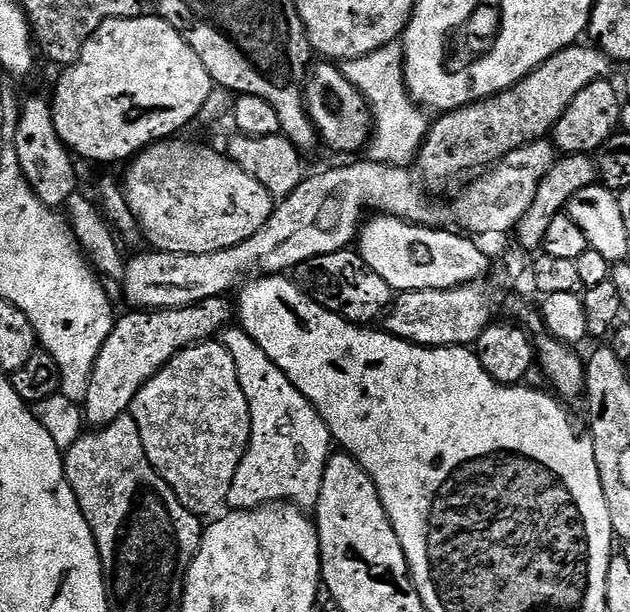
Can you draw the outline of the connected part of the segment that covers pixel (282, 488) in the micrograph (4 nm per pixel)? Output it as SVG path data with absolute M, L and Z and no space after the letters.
M230 327L220 334L219 340L222 345L231 351L231 359L235 359L235 367L239 375L239 387L243 387L243 395L247 395L247 403L251 411L251 439L249 450L243 455L239 463L239 471L235 471L235 479L231 483L229 500L227 502L230 510L238 509L259 509L263 505L274 503L292 503L298 509L313 511L317 508L319 491L323 487L323 475L331 456L331 438L329 428L325 420L315 411L312 403L296 389L279 371L271 359L251 335L247 335L239 327Z

